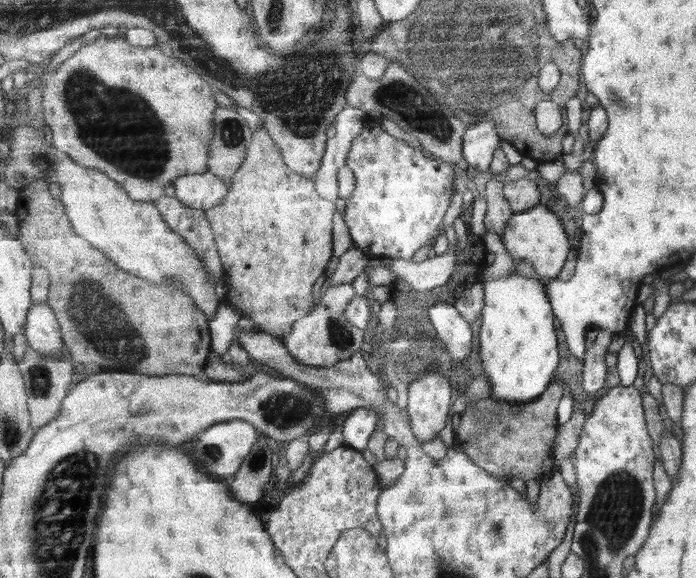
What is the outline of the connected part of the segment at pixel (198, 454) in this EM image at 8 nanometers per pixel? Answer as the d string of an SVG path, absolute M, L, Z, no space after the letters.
M237 419L214 424L193 441L197 442L195 444L195 460L199 460L201 467L205 471L211 472L216 478L223 480L231 478L232 480L238 474L243 461L250 454L259 437L259 430L245 420Z

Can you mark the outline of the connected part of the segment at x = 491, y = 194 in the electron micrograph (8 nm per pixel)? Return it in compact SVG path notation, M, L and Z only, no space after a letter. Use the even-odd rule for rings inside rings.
M495 176L489 180L484 197L488 202L486 230L493 230L501 238L507 228L508 220L515 213L506 199L502 177Z

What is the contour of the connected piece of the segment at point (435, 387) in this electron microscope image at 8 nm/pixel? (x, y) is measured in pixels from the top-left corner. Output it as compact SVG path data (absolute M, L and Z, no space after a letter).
M433 372L408 384L408 390L403 397L407 401L405 409L409 413L413 432L421 442L433 440L447 426L447 418L452 414L453 393L449 378Z

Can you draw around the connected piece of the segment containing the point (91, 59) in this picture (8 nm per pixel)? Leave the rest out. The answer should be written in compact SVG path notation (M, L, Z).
M101 34L94 43L81 47L73 56L67 59L65 64L61 64L61 68L57 68L57 70L46 76L43 96L45 122L52 131L51 144L57 150L69 154L79 166L97 168L103 174L107 174L111 180L119 182L133 200L156 202L165 196L165 188L170 184L173 185L175 180L189 174L206 174L210 170L210 148L214 140L215 116L218 108L217 100L215 100L215 89L211 84L205 82L199 76L199 72L195 72L191 66L187 66L179 58L171 58L171 56L163 54L155 46L143 48L131 44L122 34L113 37Z

